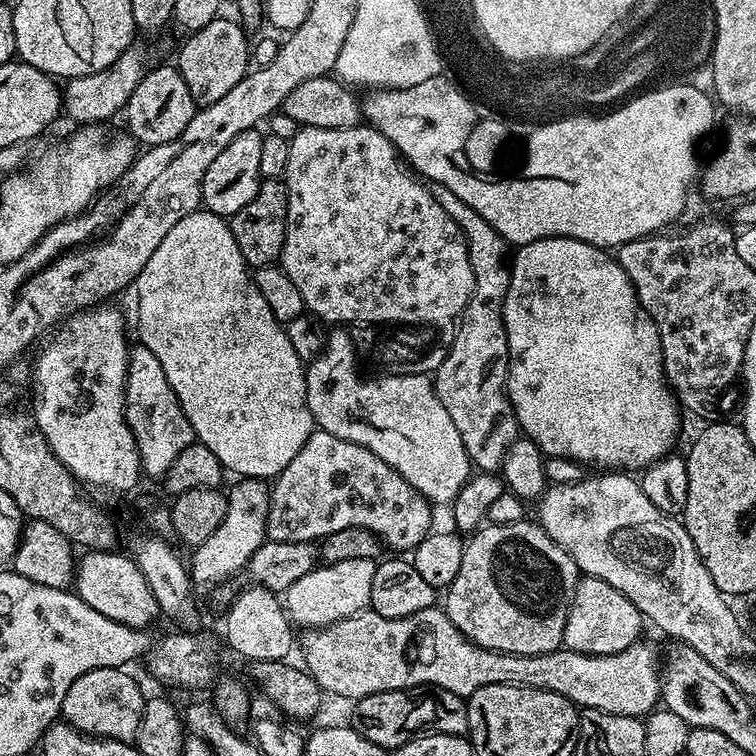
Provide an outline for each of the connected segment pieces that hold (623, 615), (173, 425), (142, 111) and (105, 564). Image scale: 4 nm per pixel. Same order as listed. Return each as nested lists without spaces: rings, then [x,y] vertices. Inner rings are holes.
[[[581,575],[576,581],[563,647],[591,656],[618,654],[641,639],[640,627],[645,627],[645,624],[644,617],[626,594],[618,594],[618,590],[614,590],[610,582],[602,582],[602,578]]]
[[[137,343],[128,354],[128,370],[124,387],[124,417],[134,434],[140,466],[145,477],[162,478],[170,466],[196,440],[194,430],[178,402],[178,394],[170,390],[166,374],[158,358],[150,354],[145,344]]]
[[[149,67],[148,73],[134,86],[134,94],[130,94],[128,105],[123,110],[123,119],[128,119],[127,135],[131,136],[140,146],[151,146],[170,142],[186,130],[190,118],[194,118],[198,105],[190,94],[186,82],[182,82],[180,69]]]
[[[116,550],[106,552],[85,551],[79,557],[76,565],[74,591],[76,595],[82,598],[82,602],[86,602],[86,606],[94,606],[94,610],[98,610],[98,614],[106,614],[106,618],[110,618],[114,622],[122,622],[131,628],[147,629],[149,627],[147,624],[155,616],[158,616],[156,599],[146,582],[146,578],[142,578],[142,570],[138,570],[135,559],[128,554],[119,556],[118,553],[119,551]]]

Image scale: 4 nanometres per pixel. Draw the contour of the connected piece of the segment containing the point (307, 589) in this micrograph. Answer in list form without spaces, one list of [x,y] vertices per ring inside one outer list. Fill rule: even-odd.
[[[349,558],[347,562],[334,562],[318,566],[310,574],[302,574],[286,593],[286,611],[293,625],[304,630],[325,628],[355,612],[363,612],[370,605],[370,586],[374,582],[377,561]]]

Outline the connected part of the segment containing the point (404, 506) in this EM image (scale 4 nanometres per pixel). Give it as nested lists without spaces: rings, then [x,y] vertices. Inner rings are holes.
[[[314,430],[310,438],[294,454],[294,459],[286,470],[271,481],[270,514],[266,518],[268,527],[267,539],[278,542],[313,542],[323,541],[325,536],[338,530],[346,530],[350,526],[362,526],[379,536],[385,545],[392,548],[415,549],[420,542],[433,531],[433,505],[398,470],[386,466],[378,454],[370,454],[366,446],[358,446],[354,442],[346,442],[346,438],[334,438],[334,434]]]

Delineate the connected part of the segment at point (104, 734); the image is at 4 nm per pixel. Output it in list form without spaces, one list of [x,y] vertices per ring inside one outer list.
[[[95,668],[70,686],[66,702],[62,702],[62,716],[67,723],[87,736],[101,740],[135,741],[142,722],[146,692],[136,685],[134,677],[124,668]]]

